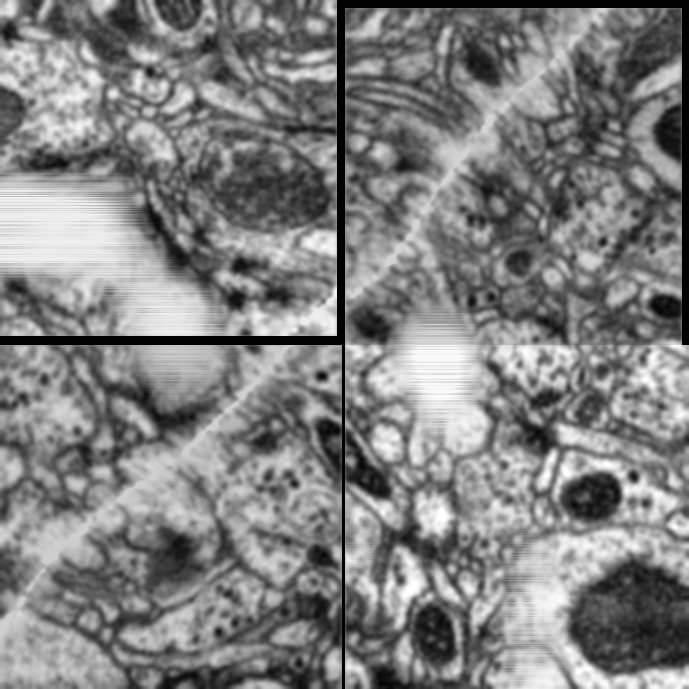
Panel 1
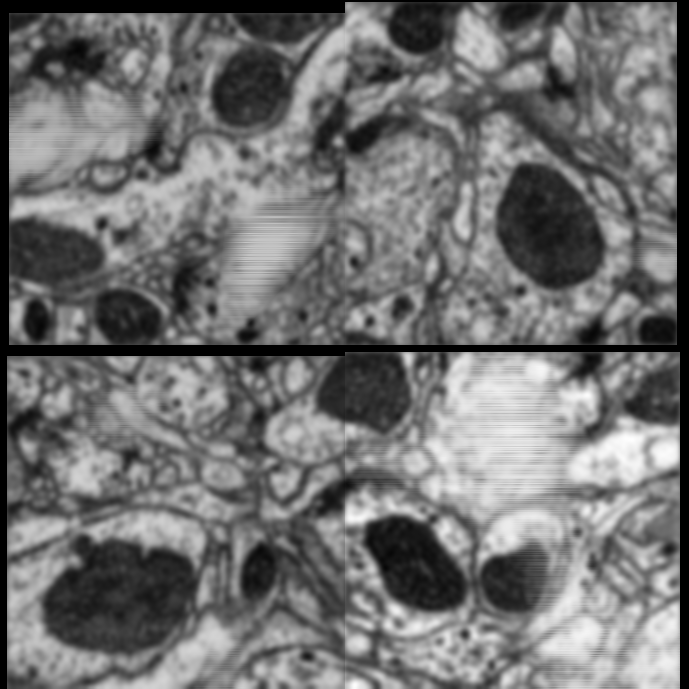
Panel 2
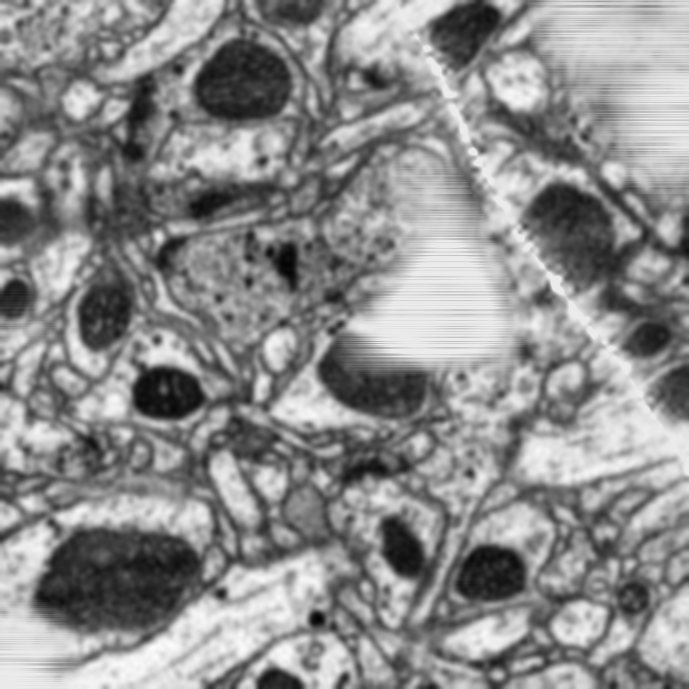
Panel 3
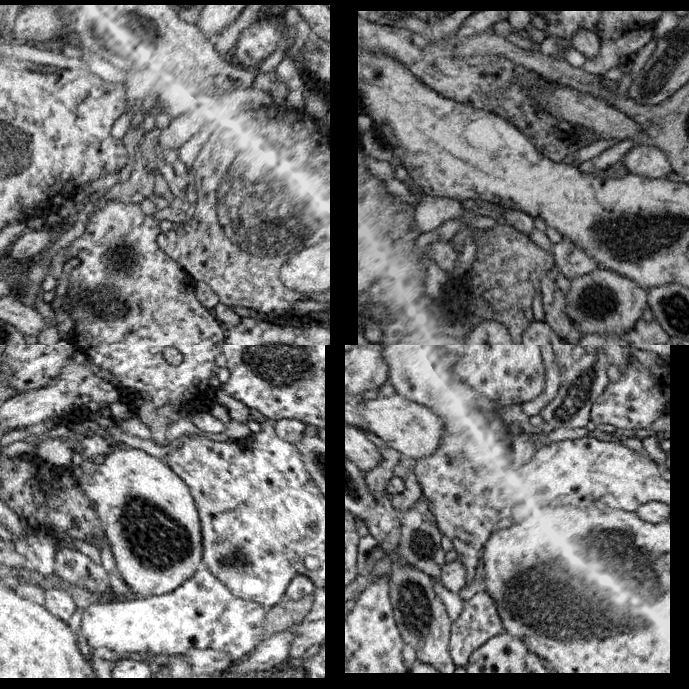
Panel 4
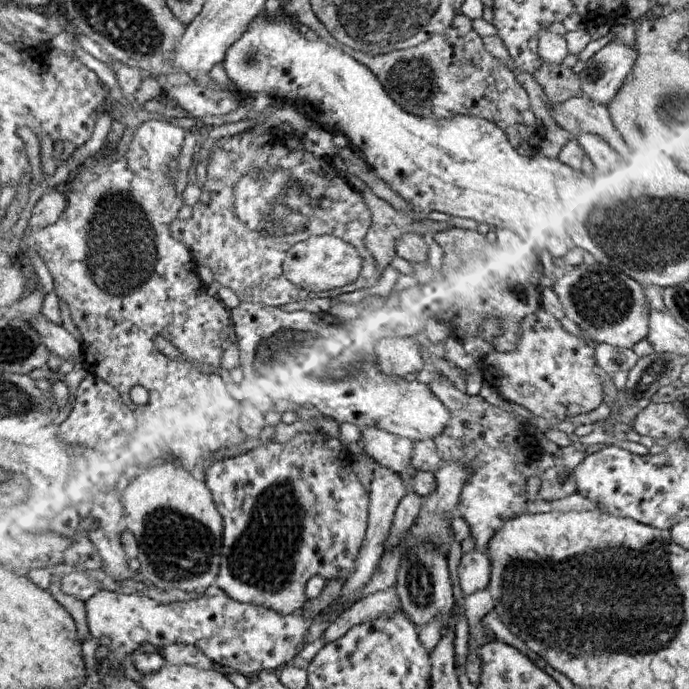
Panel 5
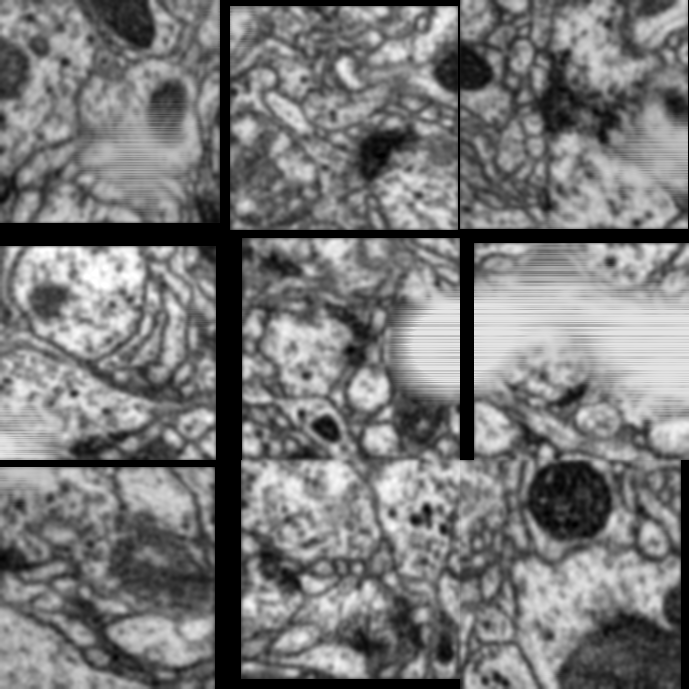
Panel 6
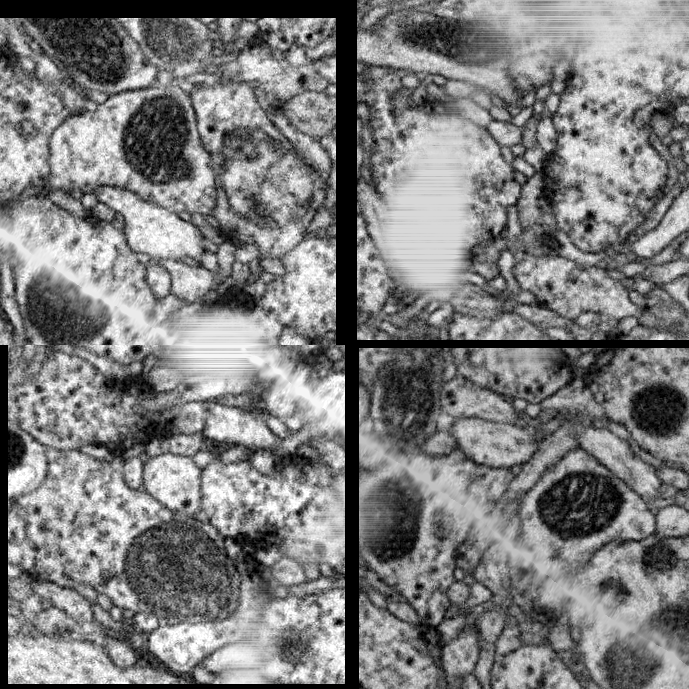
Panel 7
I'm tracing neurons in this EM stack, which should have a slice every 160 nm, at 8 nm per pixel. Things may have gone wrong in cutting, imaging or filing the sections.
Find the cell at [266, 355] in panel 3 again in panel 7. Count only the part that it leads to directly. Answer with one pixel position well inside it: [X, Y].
[339, 397]

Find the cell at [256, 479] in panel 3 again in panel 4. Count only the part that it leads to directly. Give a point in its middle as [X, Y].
[354, 443]

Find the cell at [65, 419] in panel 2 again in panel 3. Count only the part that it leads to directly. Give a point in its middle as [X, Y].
[27, 363]

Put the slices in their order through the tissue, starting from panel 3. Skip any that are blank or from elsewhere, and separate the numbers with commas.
3, 2, 5, 4, 1, 6, 7

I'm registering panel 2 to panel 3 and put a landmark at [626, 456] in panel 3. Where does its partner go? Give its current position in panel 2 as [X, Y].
[626, 476]

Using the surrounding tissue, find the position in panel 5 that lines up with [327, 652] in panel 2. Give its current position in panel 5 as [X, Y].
[359, 631]

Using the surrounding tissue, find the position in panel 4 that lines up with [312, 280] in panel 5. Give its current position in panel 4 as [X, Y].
[305, 288]

